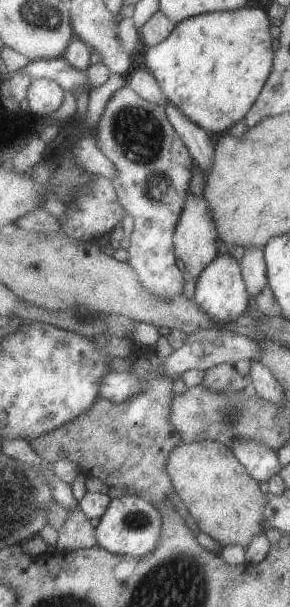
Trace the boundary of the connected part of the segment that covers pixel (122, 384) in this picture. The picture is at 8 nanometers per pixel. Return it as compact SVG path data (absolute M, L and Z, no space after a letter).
M110 371L101 381L99 396L111 401L112 404L118 404L142 392L144 386L146 386L146 380L130 374L129 371L121 374Z

